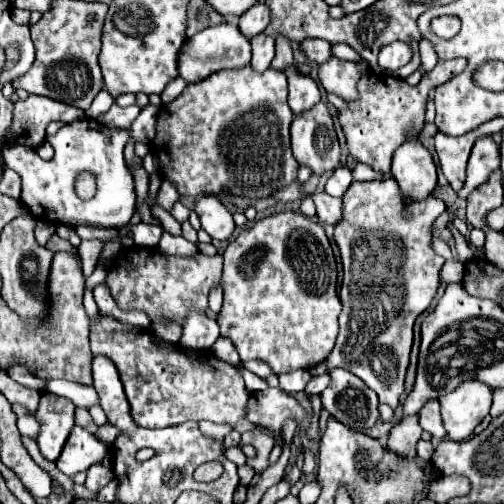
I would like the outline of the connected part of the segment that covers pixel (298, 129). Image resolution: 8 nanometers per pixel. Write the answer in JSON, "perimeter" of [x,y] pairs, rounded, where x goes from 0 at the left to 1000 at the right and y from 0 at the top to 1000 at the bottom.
{"perimeter":[[[635,198],[623,214],[587,226],[575,266],[583,313],[595,325],[615,329],[627,345],[659,341],[667,333],[675,290],[647,202]]]}

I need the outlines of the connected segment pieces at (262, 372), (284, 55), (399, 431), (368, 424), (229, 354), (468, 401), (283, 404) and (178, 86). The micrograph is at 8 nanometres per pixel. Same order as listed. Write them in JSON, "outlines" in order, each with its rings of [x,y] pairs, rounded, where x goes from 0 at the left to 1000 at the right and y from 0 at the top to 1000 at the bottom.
{"outlines":[[[[500,714],[500,718],[484,718],[480,722],[484,730],[492,730],[496,738],[504,738],[508,746],[516,746],[516,750],[532,750],[532,746],[540,746],[544,738],[540,738],[540,730],[528,722],[528,718],[516,718],[516,714]]],[[[560,67],[548,71],[548,111],[540,119],[540,135],[560,139],[567,127],[579,127],[579,95],[575,95],[575,79]]],[[[829,821],[806,825],[798,837],[790,837],[770,869],[770,893],[786,893],[786,901],[810,901],[825,905],[825,877],[833,873],[837,849],[829,837]]],[[[683,730],[655,734],[655,762],[635,790],[655,825],[702,853],[738,849],[754,829],[746,778]]],[[[433,671],[429,687],[421,687],[421,694],[429,698],[433,710],[444,710],[448,718],[460,718],[460,722],[476,722],[468,690],[460,690],[460,679],[452,671]]],[[[929,754],[893,782],[881,782],[873,802],[889,869],[909,877],[929,873],[940,849],[972,817],[976,770],[952,754]]],[[[560,770],[508,778],[500,794],[492,794],[492,833],[540,853],[544,861],[560,861],[563,833],[583,829],[595,841],[607,825],[611,817],[591,802],[591,794]]],[[[345,155],[329,175],[325,175],[325,183],[317,187],[317,194],[321,194],[321,206],[333,206],[333,202],[341,202],[361,179],[365,179],[365,171],[369,171],[369,163],[361,159],[361,155]]]]}

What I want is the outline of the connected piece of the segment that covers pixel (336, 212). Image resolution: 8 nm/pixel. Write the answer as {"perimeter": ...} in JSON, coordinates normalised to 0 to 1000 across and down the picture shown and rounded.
{"perimeter":[[[615,385],[615,393],[623,397],[627,405],[627,425],[635,433],[635,440],[647,440],[647,444],[663,444],[663,440],[675,440],[679,433],[679,397],[675,393],[663,393],[655,385]]]}

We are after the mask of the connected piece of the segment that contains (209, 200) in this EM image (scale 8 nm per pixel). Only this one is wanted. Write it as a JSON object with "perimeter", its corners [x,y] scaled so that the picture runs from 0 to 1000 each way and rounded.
{"perimeter":[[[405,385],[389,397],[389,425],[397,429],[401,452],[429,476],[452,476],[464,460],[464,437],[456,417],[437,401],[433,389]]]}

